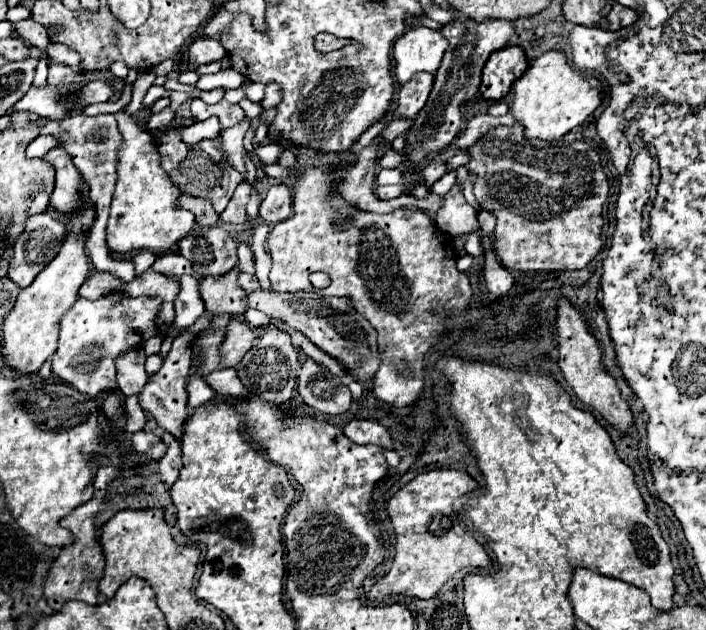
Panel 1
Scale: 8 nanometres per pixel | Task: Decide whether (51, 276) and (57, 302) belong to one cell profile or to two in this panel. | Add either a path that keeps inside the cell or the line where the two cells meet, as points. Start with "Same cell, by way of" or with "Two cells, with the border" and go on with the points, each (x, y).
Same cell, by way of (54, 289)

